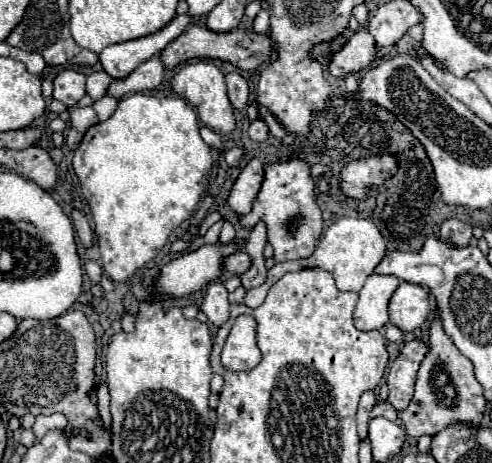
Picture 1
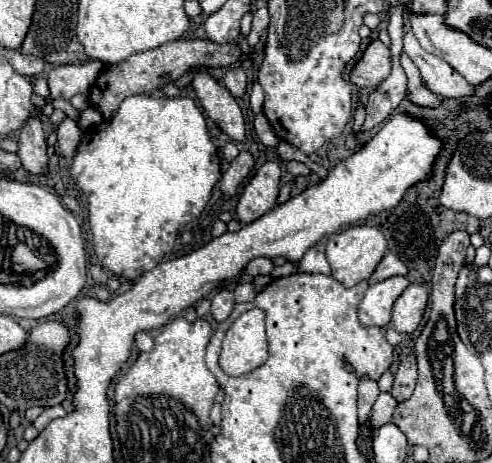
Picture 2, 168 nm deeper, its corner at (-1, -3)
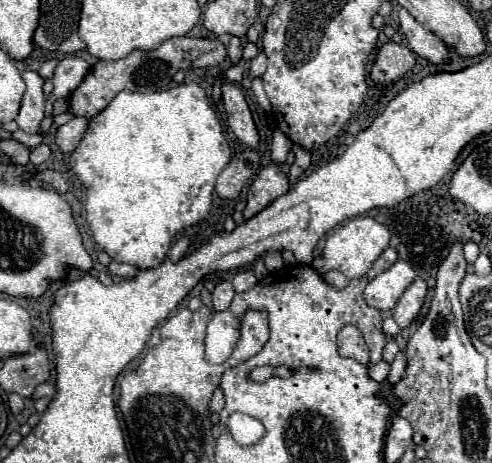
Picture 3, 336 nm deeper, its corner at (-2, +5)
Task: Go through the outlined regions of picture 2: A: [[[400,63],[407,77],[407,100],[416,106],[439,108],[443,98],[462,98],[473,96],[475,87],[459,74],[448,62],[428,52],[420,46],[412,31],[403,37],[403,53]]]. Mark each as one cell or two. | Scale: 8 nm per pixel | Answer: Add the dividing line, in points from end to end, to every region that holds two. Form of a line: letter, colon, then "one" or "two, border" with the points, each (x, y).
A: two, border (403, 53), (418, 70), (425, 84), (432, 91), (443, 97)

